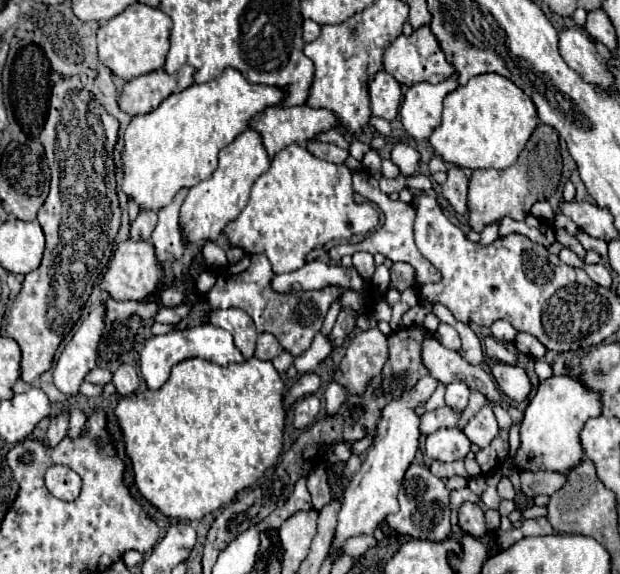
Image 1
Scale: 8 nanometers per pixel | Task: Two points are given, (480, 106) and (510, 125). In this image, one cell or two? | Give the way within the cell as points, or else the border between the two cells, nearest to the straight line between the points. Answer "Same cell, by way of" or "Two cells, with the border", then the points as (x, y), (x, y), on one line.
Same cell, by way of (487, 126)

